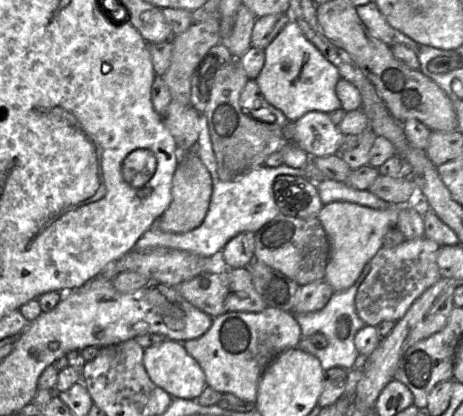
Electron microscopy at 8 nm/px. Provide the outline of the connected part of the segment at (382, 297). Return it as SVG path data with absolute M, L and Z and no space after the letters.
M427 237L404 240L393 248L381 247L371 259L371 269L355 297L358 316L366 325L401 319L414 301L442 277L437 265L441 246Z

